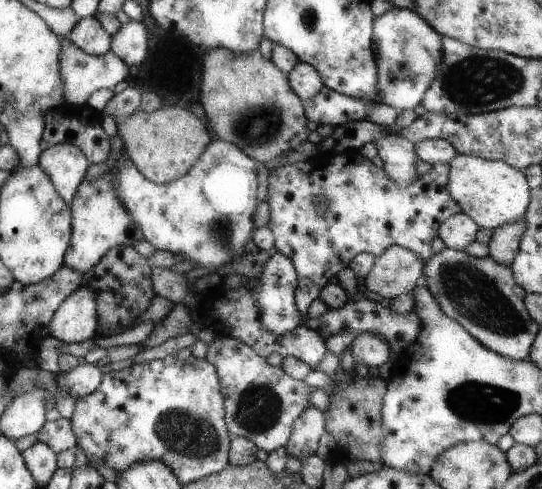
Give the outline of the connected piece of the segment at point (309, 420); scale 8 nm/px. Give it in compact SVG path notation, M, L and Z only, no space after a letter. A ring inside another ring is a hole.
M309 406L292 428L291 439L285 445L288 455L299 460L307 459L316 453L321 435L327 431L327 418L315 406Z

